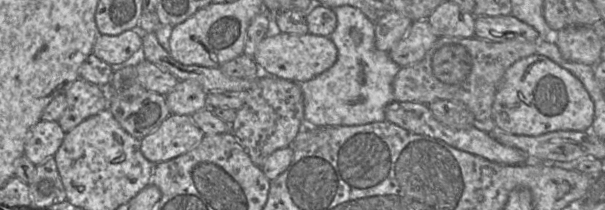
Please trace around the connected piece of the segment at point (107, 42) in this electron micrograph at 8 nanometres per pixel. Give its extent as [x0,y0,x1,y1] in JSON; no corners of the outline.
[92,29,142,64]

